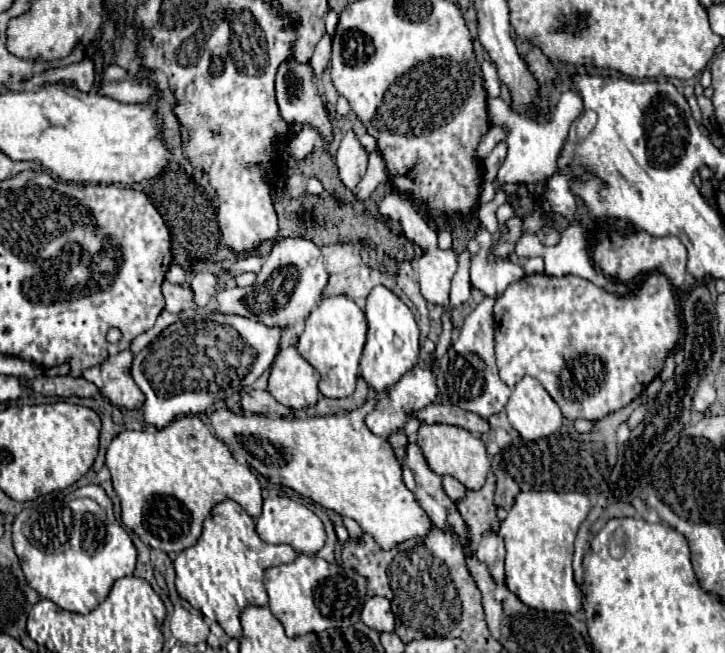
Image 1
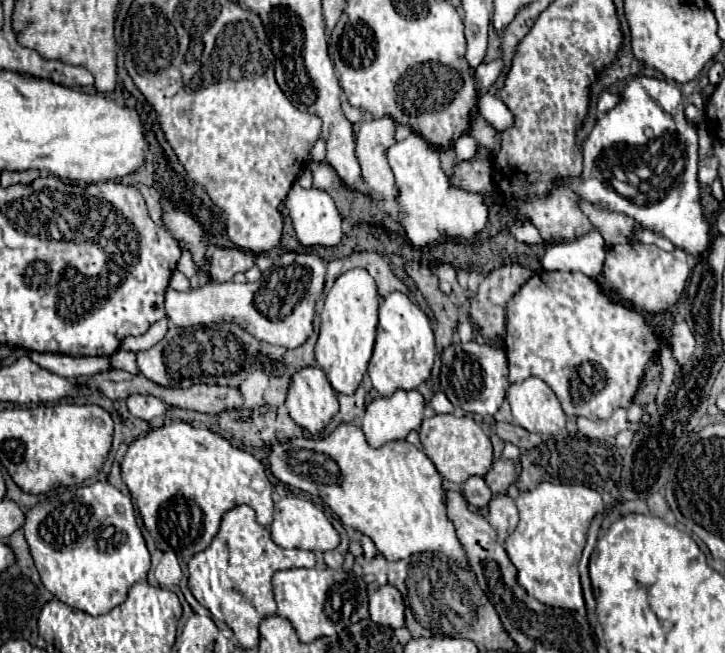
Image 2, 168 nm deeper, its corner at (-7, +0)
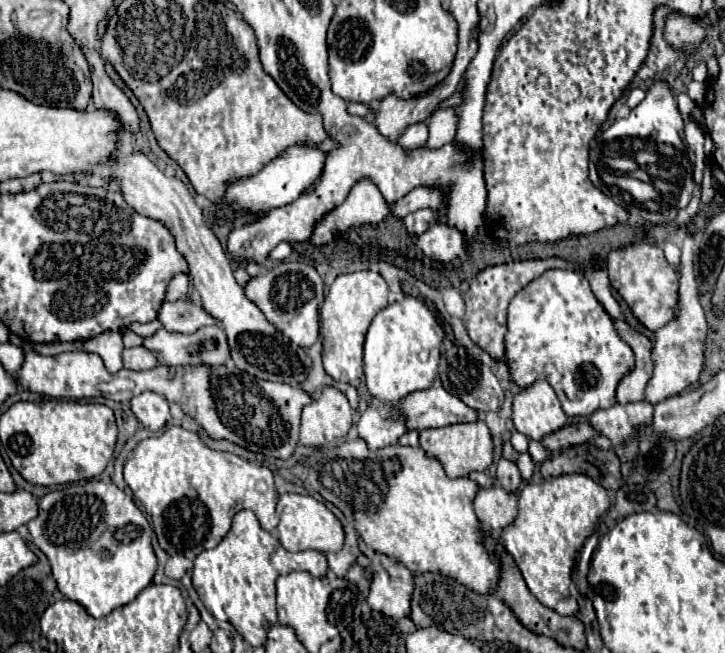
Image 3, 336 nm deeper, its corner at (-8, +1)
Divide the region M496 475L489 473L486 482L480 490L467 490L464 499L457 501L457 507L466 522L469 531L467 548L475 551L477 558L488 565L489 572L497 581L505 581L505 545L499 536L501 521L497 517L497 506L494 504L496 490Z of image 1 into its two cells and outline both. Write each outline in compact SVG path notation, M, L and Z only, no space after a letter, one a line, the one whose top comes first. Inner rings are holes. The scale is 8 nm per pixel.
M489 473L480 490L467 490L464 499L457 501L457 507L466 522L469 531L467 548L477 549L484 531L498 531L501 521L497 517L497 506L494 504L496 475Z
M484 531L474 550L477 558L488 565L489 572L497 581L505 581L505 545L498 531Z

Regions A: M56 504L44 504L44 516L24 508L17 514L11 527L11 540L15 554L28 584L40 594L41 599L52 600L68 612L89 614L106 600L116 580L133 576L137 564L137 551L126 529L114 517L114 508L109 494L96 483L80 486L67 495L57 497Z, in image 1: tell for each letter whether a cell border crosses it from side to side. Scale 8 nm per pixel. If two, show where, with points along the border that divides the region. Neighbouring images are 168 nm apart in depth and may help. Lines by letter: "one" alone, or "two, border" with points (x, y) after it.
A: one

